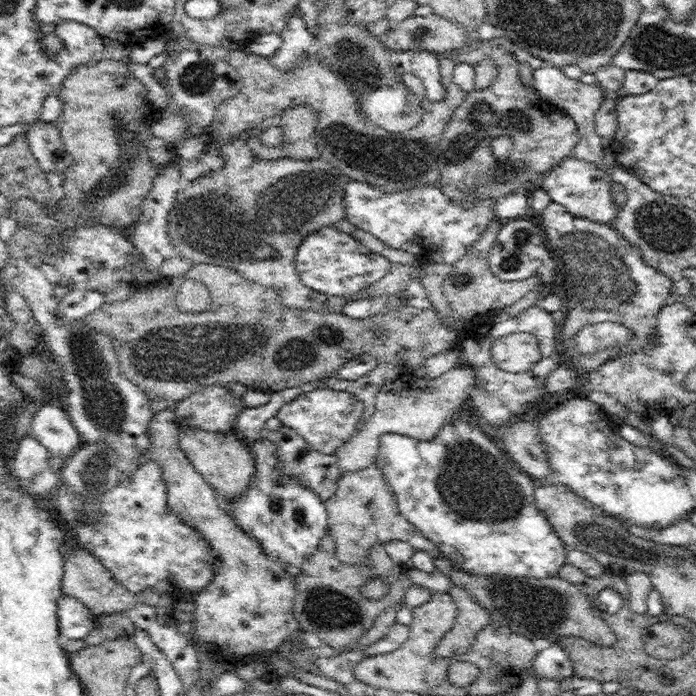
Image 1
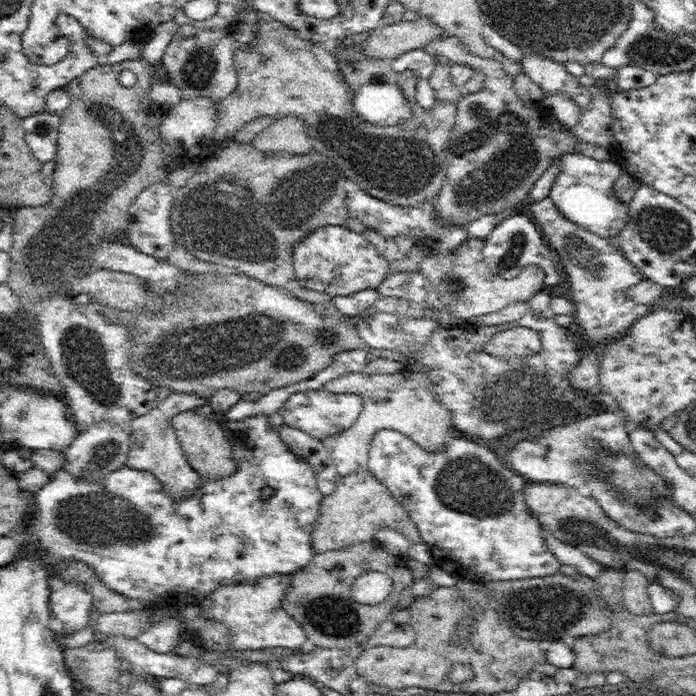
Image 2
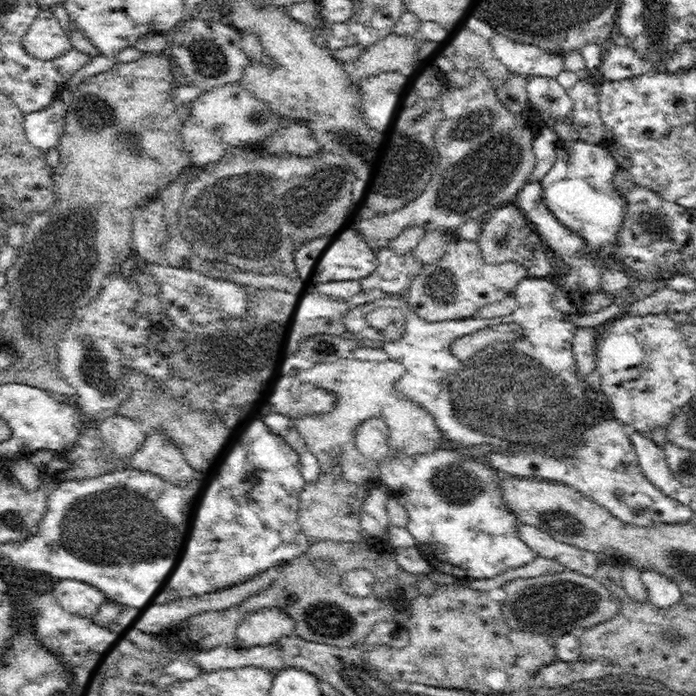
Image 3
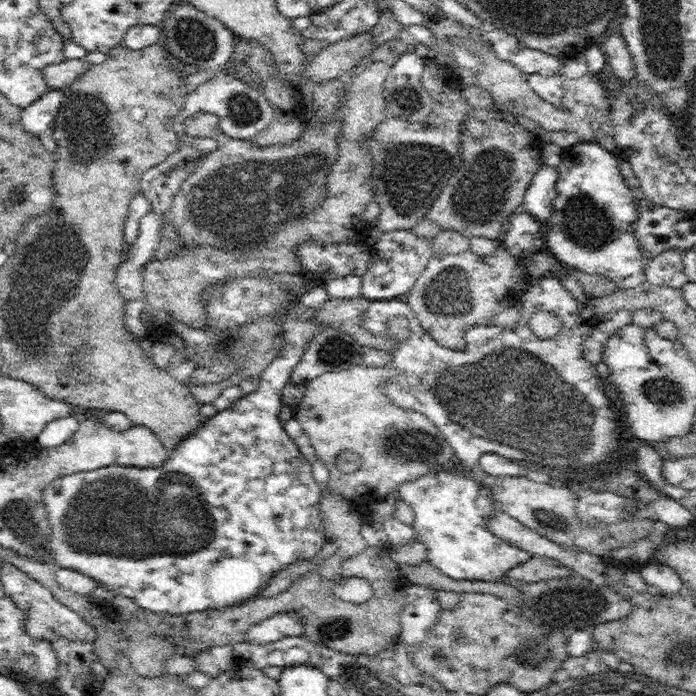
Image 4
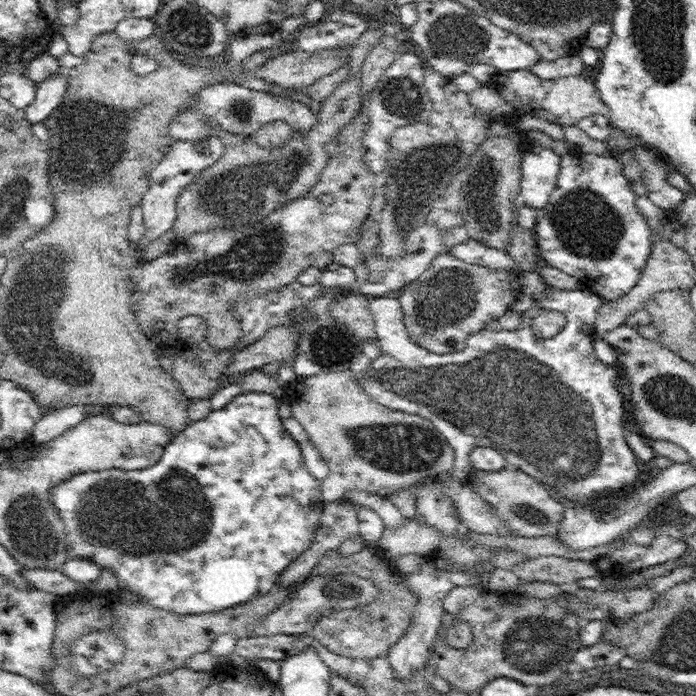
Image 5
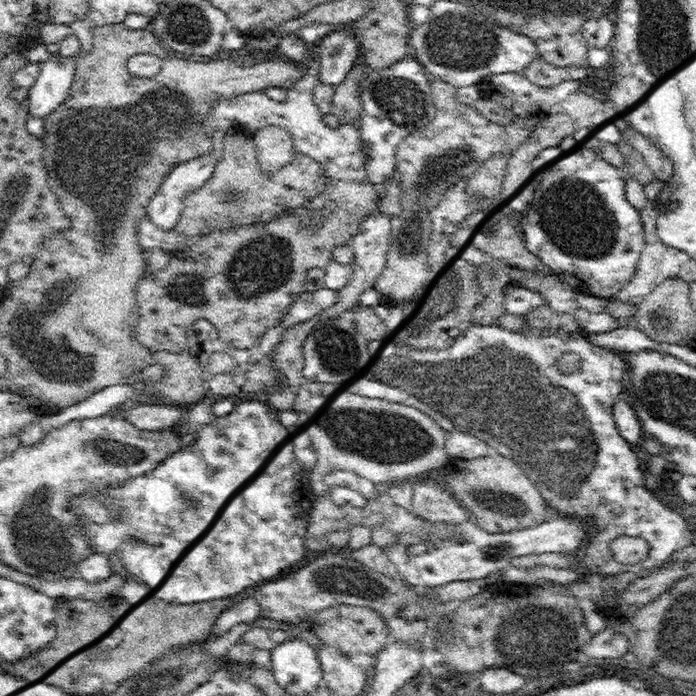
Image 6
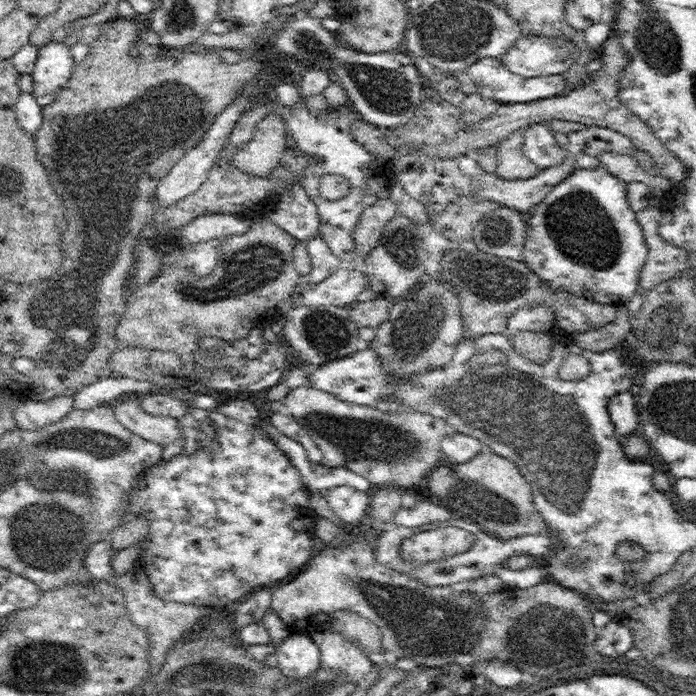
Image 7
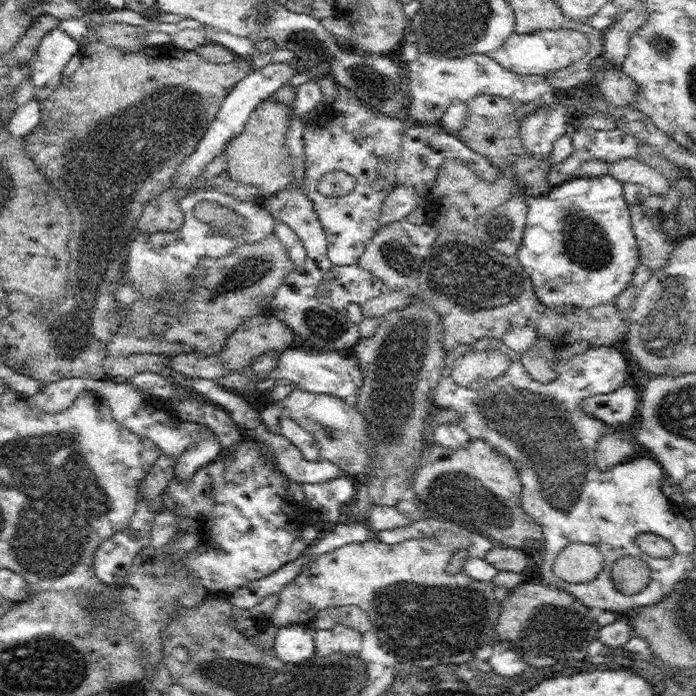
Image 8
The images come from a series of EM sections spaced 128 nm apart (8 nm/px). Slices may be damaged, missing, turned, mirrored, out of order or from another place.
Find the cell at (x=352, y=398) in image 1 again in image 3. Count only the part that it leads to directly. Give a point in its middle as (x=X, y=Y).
(x=290, y=397)

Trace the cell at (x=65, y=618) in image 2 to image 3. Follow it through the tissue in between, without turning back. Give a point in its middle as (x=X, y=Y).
(x=77, y=598)

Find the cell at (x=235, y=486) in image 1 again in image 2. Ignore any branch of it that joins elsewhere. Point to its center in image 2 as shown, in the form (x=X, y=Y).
(x=205, y=445)

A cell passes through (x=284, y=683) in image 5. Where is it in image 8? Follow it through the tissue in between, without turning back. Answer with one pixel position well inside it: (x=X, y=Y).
(x=294, y=643)

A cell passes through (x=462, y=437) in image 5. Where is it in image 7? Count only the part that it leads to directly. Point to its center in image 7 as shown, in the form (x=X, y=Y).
(x=593, y=496)

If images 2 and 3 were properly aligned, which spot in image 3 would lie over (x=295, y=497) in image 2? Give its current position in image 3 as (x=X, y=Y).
(x=281, y=489)

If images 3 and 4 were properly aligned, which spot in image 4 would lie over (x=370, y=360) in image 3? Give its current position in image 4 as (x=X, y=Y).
(x=382, y=367)

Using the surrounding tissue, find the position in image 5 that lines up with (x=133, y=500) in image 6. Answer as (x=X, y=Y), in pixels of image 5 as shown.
(x=127, y=494)

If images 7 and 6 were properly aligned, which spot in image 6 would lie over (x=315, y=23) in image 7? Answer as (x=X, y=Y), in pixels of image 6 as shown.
(x=319, y=28)

